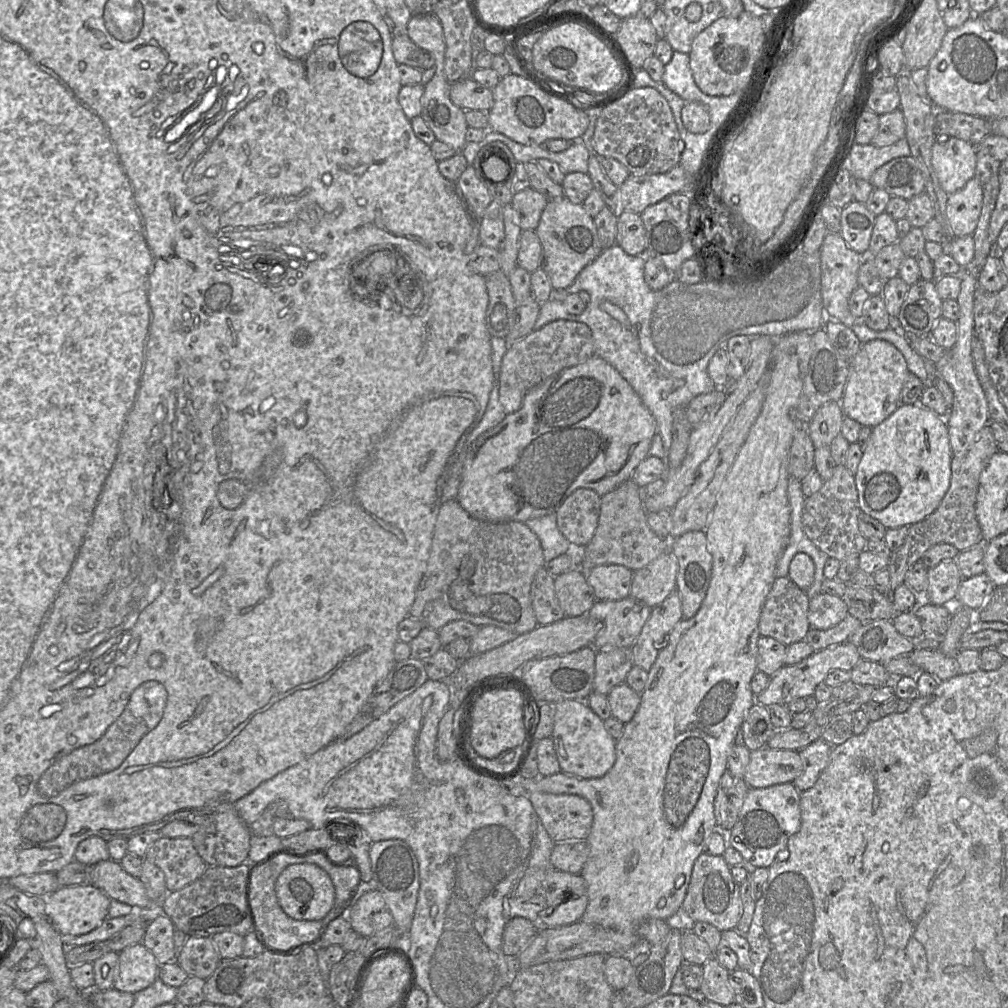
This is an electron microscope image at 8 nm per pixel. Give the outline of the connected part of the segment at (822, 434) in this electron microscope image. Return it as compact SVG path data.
M838 401L827 402L816 411L806 425L815 448L831 445L841 432L844 417L841 403Z

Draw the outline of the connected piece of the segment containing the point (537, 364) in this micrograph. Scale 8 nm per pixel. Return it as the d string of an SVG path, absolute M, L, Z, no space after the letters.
M556 320L534 330L509 345L500 371L499 400L506 415L518 411L525 395L554 374L576 366L594 355L594 342L590 328L581 322Z

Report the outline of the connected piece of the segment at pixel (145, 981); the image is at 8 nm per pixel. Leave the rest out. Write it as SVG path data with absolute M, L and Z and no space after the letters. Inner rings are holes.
M142 942L130 945L118 954L114 989L135 994L152 985L159 977L160 965Z

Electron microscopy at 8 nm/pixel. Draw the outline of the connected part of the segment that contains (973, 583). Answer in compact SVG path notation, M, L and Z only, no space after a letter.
M985 573L963 578L958 587L956 601L963 607L977 611L992 595L995 588L996 586Z

